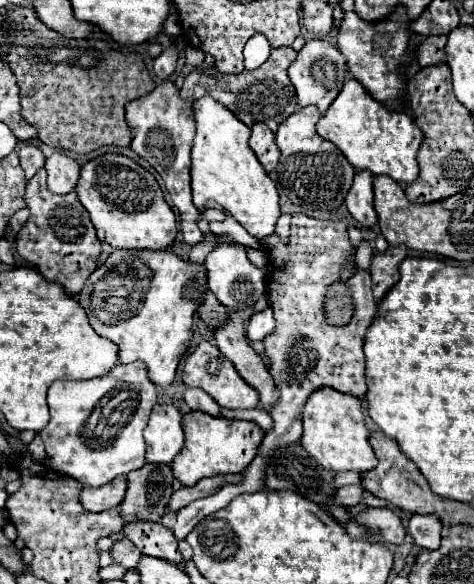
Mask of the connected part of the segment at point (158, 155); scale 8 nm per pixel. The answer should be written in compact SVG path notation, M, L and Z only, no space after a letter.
M166 79L158 83L150 93L144 97L130 101L126 105L126 121L132 129L132 149L144 157L164 179L166 189L170 191L172 203L180 211L180 225L184 241L194 245L198 243L204 233L198 227L202 211L194 207L192 193L190 193L190 147L194 139L194 119L192 119L192 101L184 101L178 97L176 85Z

